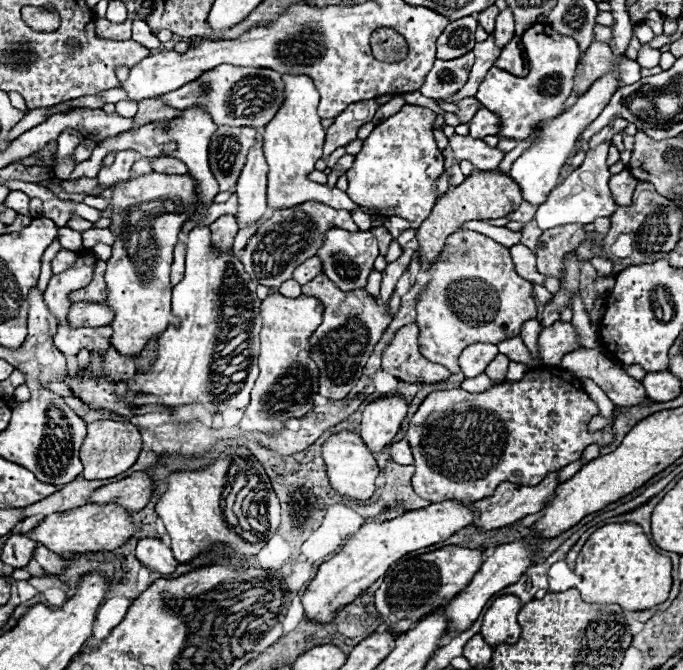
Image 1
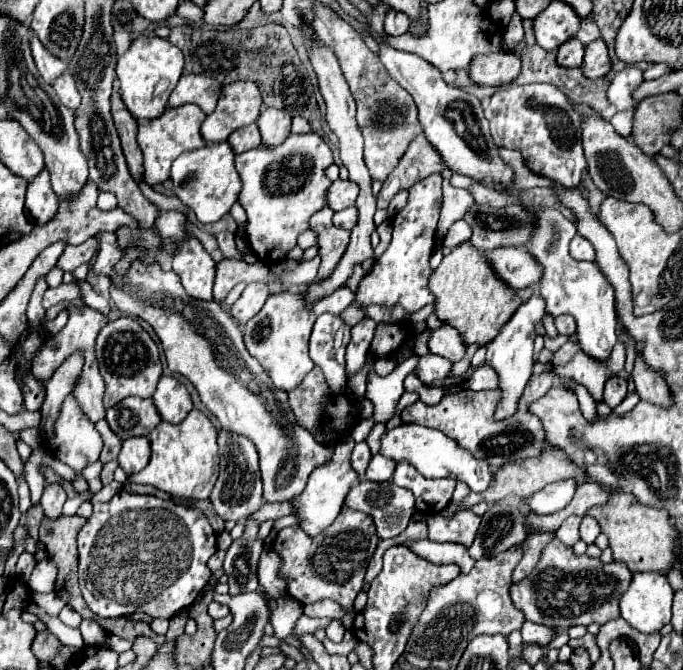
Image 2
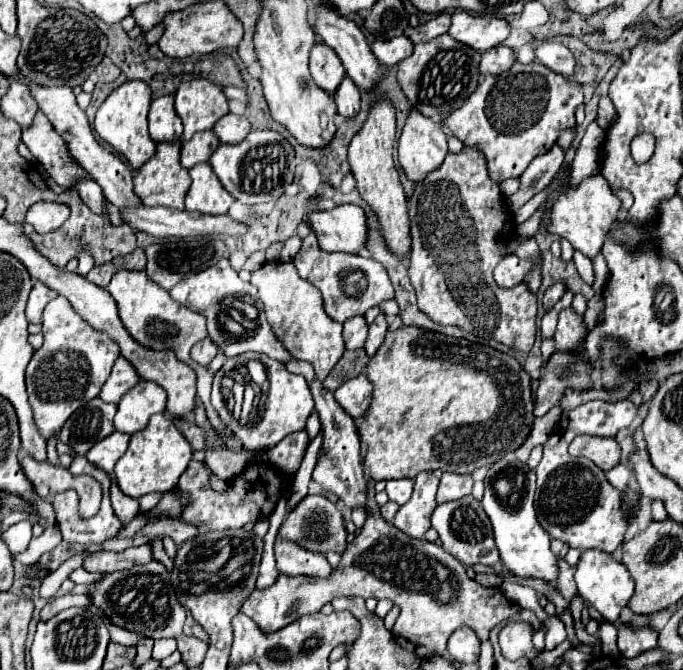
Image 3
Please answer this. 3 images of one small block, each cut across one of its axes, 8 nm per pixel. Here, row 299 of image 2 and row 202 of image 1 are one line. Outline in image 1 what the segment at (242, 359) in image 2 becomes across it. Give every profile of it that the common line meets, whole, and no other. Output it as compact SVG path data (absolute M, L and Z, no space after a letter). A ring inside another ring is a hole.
M146 174L116 182L112 194L114 240L106 268L106 304L114 312L112 344L124 356L138 356L152 336L176 322L170 310L170 266L178 232L196 202L196 182L188 174Z

